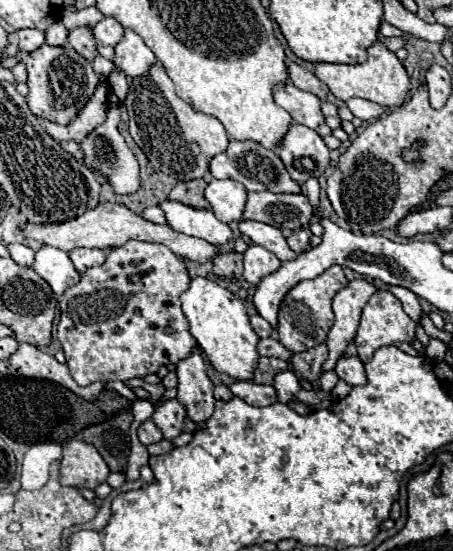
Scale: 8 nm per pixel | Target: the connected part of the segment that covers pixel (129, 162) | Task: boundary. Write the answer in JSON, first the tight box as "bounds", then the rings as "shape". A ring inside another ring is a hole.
{"bounds":[82,107,138,195],"shape":[[[110,107],[108,117],[104,125],[100,125],[96,131],[92,131],[82,143],[82,151],[86,155],[84,165],[86,167],[98,167],[104,177],[108,177],[114,185],[114,191],[120,195],[134,193],[138,189],[138,161],[134,159],[134,153],[128,149],[124,143],[124,137],[118,133],[118,123],[120,123],[120,107]]]}

